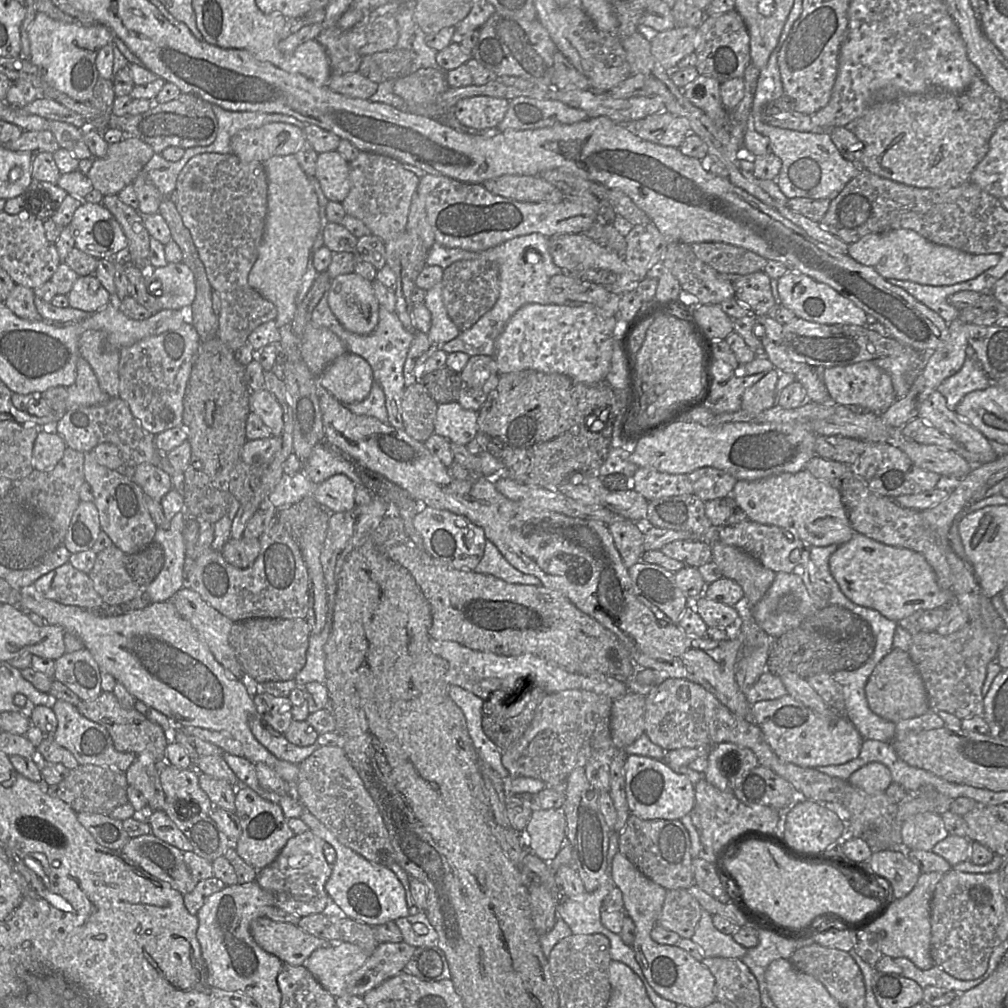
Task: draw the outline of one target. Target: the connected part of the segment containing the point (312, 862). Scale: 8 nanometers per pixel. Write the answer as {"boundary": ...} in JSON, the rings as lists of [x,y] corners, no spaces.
{"boundary":[[[310,829],[295,834],[271,864],[258,870],[255,881],[274,895],[275,907],[300,917],[330,912],[332,905],[325,884],[332,873],[332,865],[325,859],[324,844],[325,841]]]}

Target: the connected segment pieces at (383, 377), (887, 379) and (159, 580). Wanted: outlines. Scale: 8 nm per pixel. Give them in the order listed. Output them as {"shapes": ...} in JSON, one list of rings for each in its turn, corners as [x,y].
{"shapes":[[[[328,292],[314,308],[312,322],[328,328],[335,333],[347,348],[347,352],[356,354],[366,360],[372,368],[374,382],[379,384],[385,394],[385,405],[389,424],[399,430],[404,430],[402,417],[402,401],[406,388],[404,379],[404,364],[415,336],[414,331],[405,329],[395,310],[379,308],[379,320],[376,328],[368,335],[359,335],[345,329],[331,311],[327,302]]],[[[872,360],[825,368],[823,381],[830,397],[838,404],[855,405],[863,410],[880,414],[897,400],[891,376]]],[[[174,527],[169,530],[158,528],[154,542],[164,551],[164,567],[146,590],[151,603],[169,601],[186,584],[186,548],[181,530],[174,530]]]]}

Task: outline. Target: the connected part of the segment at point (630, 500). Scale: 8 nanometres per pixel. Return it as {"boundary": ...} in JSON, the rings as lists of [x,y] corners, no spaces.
{"boundary":[[[633,488],[625,491],[609,491],[604,500],[604,506],[625,519],[636,523],[647,522],[649,501]]]}

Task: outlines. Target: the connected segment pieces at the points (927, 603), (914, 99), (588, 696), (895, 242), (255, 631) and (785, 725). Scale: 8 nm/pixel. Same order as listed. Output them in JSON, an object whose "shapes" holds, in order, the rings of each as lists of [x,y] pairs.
{"shapes":[[[[858,532],[854,533],[848,542],[838,546],[829,559],[829,569],[842,593],[850,601],[877,610],[895,622],[916,611],[946,608],[953,602],[952,591],[942,590],[938,586],[935,572],[922,554],[907,548],[884,544]]],[[[984,79],[976,80],[964,93],[908,94],[894,100],[879,101],[873,104],[863,115],[856,119],[850,129],[862,143],[863,169],[880,177],[919,188],[949,189],[970,181],[971,174],[983,160],[989,150],[990,140],[1001,122],[1001,98],[990,88]]],[[[568,690],[546,694],[541,700],[534,718],[524,734],[502,755],[502,764],[513,777],[531,777],[546,784],[565,782],[567,775],[578,767],[584,767],[598,750],[611,746],[610,716],[612,700],[586,690]]],[[[892,229],[863,236],[849,244],[848,253],[855,261],[873,267],[886,279],[909,280],[919,284],[943,286],[976,278],[994,267],[1000,254],[972,254],[958,248],[934,243],[911,229]]],[[[255,618],[234,622],[229,643],[248,679],[255,683],[293,680],[306,664],[312,627],[305,619]]],[[[790,695],[775,700],[756,702],[751,705],[754,723],[761,729],[766,742],[783,761],[804,768],[844,764],[858,757],[863,741],[853,723],[844,715],[823,716],[809,709]]]]}

